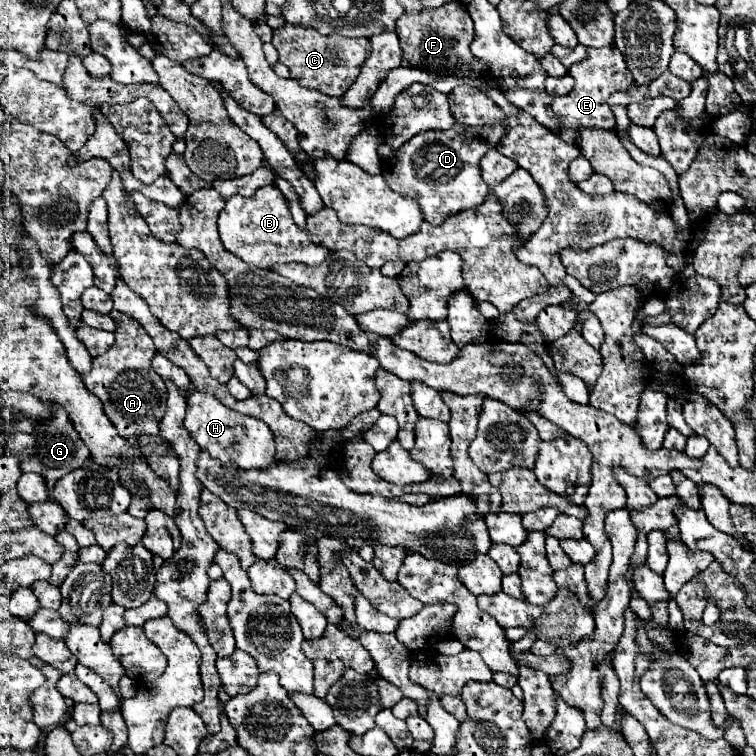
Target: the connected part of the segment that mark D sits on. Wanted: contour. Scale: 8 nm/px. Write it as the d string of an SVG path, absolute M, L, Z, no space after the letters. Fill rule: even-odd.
M454 124L446 132L422 132L406 142L402 148L394 150L392 158L382 162L382 176L386 184L404 196L418 202L424 220L432 226L440 226L448 216L462 210L472 210L484 202L490 188L482 180L478 162L480 158L496 146L496 142L506 134L506 126L466 126Z

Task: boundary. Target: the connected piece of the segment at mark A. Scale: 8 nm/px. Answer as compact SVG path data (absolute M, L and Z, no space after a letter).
M112 310L110 316L116 324L114 346L92 360L92 370L82 376L86 388L96 394L104 406L104 414L114 424L122 438L132 438L140 434L158 434L160 418L166 410L166 384L152 370L152 358L158 352L146 330L130 316Z

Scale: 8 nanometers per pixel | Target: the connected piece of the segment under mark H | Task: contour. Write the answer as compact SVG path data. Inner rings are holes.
M192 390L188 394L186 402L188 402L188 412L186 412L184 426L202 450L210 452L214 458L218 458L224 464L234 462L242 470L266 468L276 462L274 438L272 438L270 428L262 420L228 410L222 402L216 402L216 398L212 398L212 394L202 394L196 390Z

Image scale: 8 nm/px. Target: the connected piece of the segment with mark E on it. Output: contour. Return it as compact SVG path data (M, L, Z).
M616 46L588 48L588 58L574 64L568 72L572 74L576 84L566 96L556 96L554 104L552 104L552 110L554 110L556 118L562 122L562 130L558 132L558 136L568 144L576 144L578 138L580 138L578 126L614 130L616 120L614 120L614 114L608 106L608 98L614 92L628 90L628 86L634 84L634 78L630 74L630 70L626 68L626 62L624 62L620 50L616 50Z

